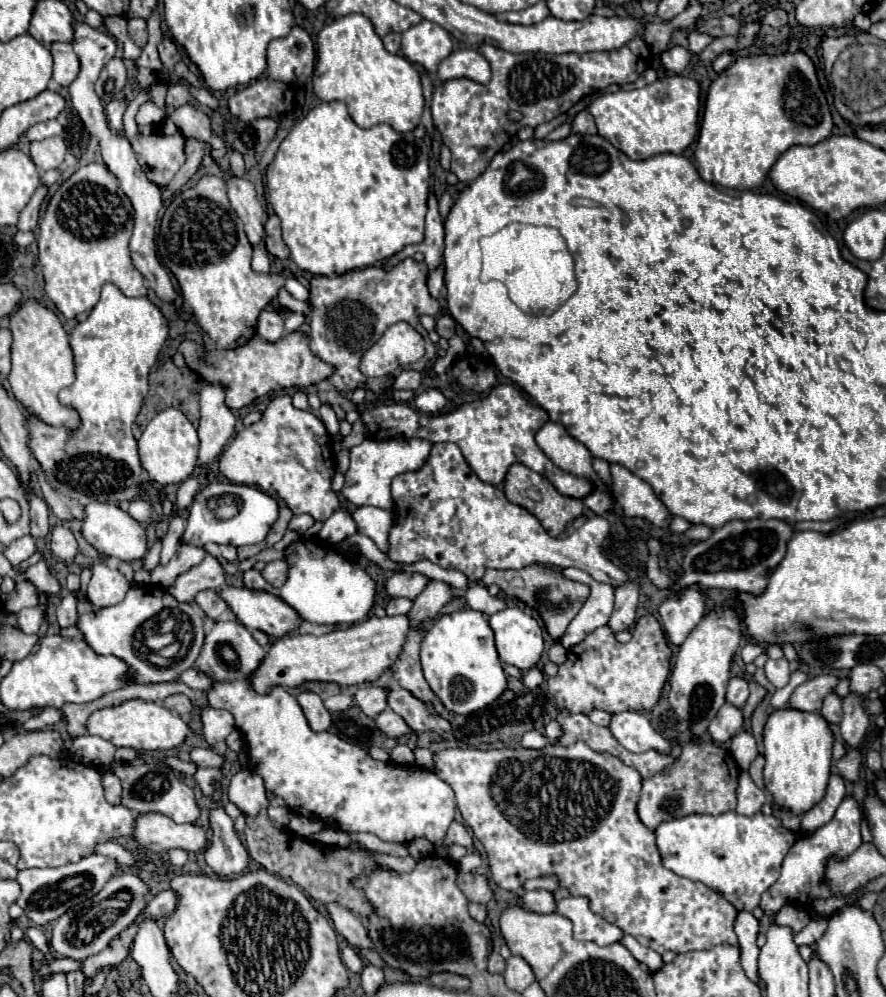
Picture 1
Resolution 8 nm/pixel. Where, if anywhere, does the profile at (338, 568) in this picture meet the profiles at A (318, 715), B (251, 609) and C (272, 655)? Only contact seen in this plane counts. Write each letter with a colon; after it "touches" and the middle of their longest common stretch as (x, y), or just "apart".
A: apart
B: touches (276, 596)
C: touches (352, 624)

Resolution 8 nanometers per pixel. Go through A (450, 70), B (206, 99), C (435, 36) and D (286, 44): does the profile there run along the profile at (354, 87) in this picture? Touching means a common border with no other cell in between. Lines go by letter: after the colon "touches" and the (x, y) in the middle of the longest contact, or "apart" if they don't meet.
A: apart
B: apart
C: touches (409, 60)
D: touches (315, 62)

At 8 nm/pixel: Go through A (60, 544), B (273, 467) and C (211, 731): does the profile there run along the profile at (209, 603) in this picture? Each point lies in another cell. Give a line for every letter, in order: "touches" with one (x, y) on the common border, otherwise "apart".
A: apart
B: apart
C: apart

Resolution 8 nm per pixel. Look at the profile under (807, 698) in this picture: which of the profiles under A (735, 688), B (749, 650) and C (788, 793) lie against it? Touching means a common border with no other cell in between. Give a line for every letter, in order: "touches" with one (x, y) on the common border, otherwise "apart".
A: apart
B: apart
C: touches (801, 710)

